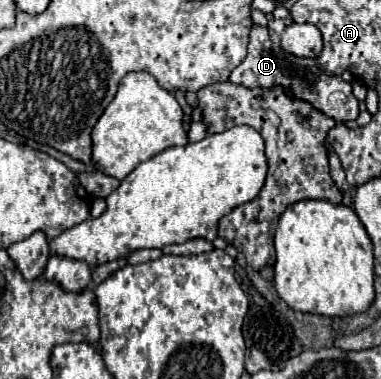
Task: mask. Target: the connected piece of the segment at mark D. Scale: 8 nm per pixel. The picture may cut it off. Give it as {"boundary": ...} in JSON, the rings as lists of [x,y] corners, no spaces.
{"boundary":[[[254,25],[250,29],[250,43],[248,43],[248,55],[246,59],[232,71],[230,81],[236,85],[244,85],[248,89],[260,87],[260,89],[272,89],[272,87],[282,87],[288,95],[294,99],[310,103],[314,109],[322,111],[326,117],[344,123],[350,119],[358,117],[358,99],[352,95],[352,85],[346,83],[338,75],[328,75],[320,71],[320,65],[316,59],[310,57],[296,57],[286,53],[276,45],[276,41],[270,37],[266,27]]]}

